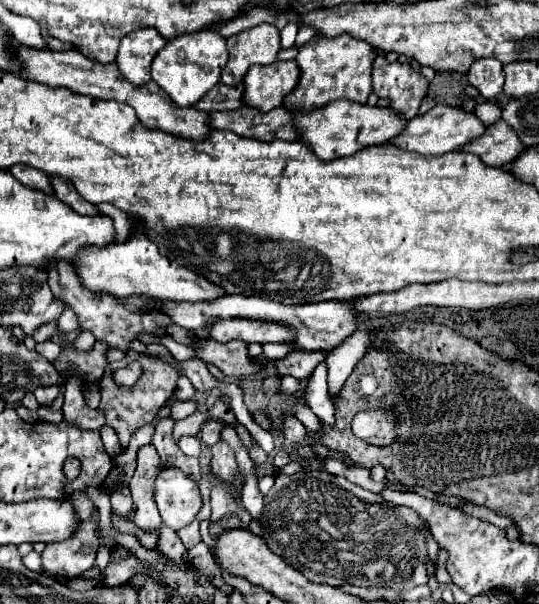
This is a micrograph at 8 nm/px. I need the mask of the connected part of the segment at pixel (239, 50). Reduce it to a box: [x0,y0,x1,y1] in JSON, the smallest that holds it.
[221,23,281,85]

